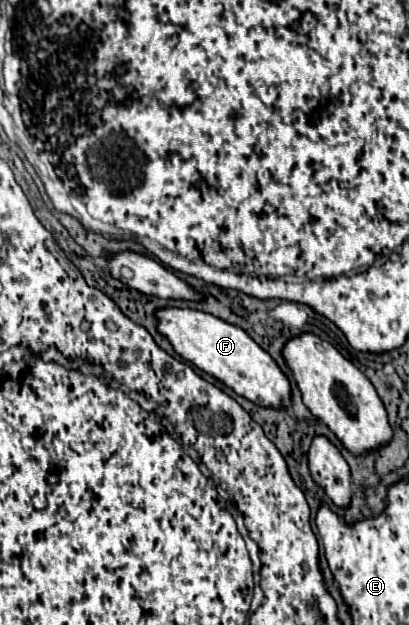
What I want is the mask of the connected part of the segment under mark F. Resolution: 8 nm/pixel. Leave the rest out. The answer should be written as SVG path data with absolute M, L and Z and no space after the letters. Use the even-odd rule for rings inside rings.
M160 307L154 311L156 329L170 341L174 351L184 359L216 377L238 395L264 407L282 407L284 399L290 399L290 383L274 359L240 327L226 323L210 313L180 307Z

